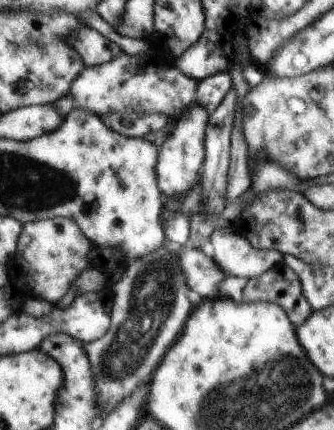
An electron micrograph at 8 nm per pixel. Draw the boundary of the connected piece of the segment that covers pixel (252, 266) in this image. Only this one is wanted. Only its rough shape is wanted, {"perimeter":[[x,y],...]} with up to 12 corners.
{"perimeter":[[219,228],[207,249],[227,277],[252,279],[284,260]]}

